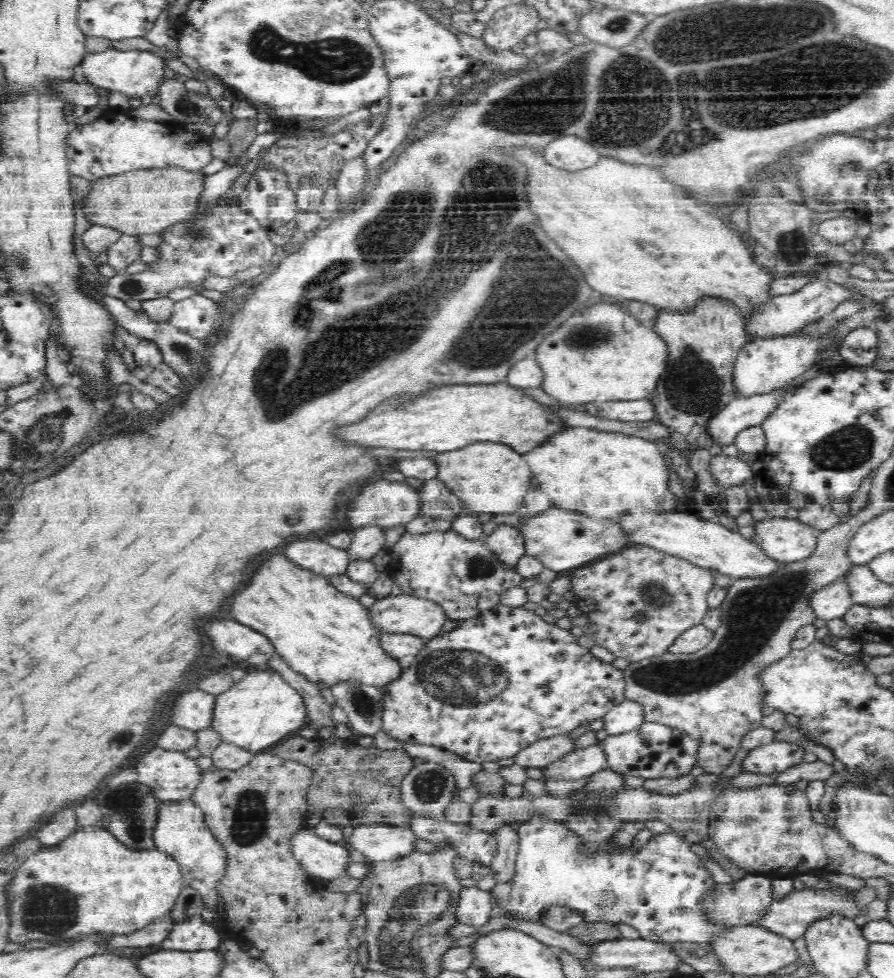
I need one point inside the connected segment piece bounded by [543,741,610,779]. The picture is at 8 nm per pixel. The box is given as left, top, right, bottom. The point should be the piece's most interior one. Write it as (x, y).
(587, 761)

